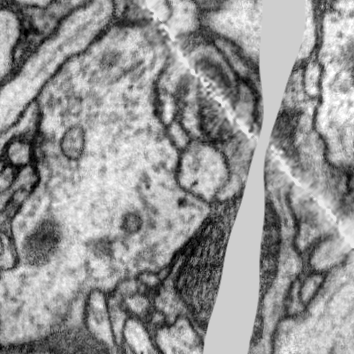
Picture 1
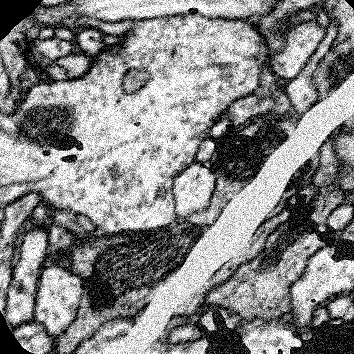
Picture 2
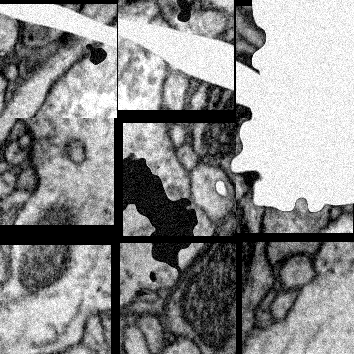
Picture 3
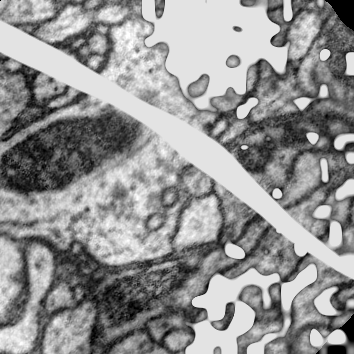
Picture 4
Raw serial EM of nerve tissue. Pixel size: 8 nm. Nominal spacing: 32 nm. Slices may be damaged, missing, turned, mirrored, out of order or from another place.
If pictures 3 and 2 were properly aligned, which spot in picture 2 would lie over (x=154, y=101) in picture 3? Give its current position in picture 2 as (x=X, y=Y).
(x=223, y=105)

